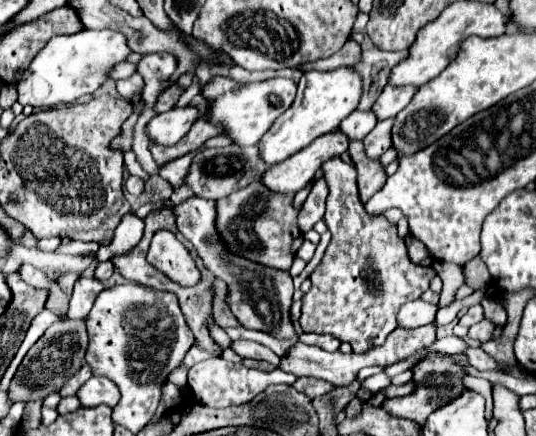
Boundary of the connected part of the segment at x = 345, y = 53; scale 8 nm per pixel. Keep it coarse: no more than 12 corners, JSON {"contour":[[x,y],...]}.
{"contour":[[349,38],[332,57],[298,65],[300,71],[332,71],[354,65],[360,45]]}

